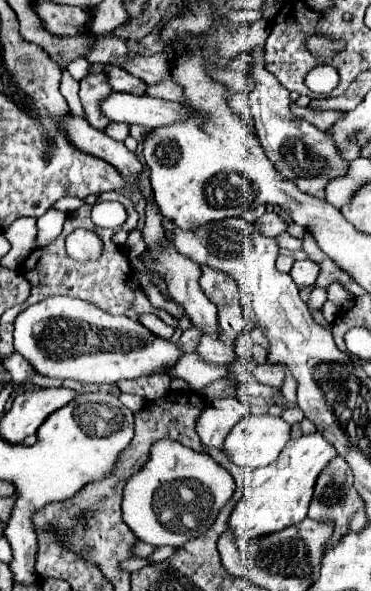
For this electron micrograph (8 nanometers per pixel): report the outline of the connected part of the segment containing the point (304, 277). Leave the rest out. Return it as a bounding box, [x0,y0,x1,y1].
[289,260,319,286]

